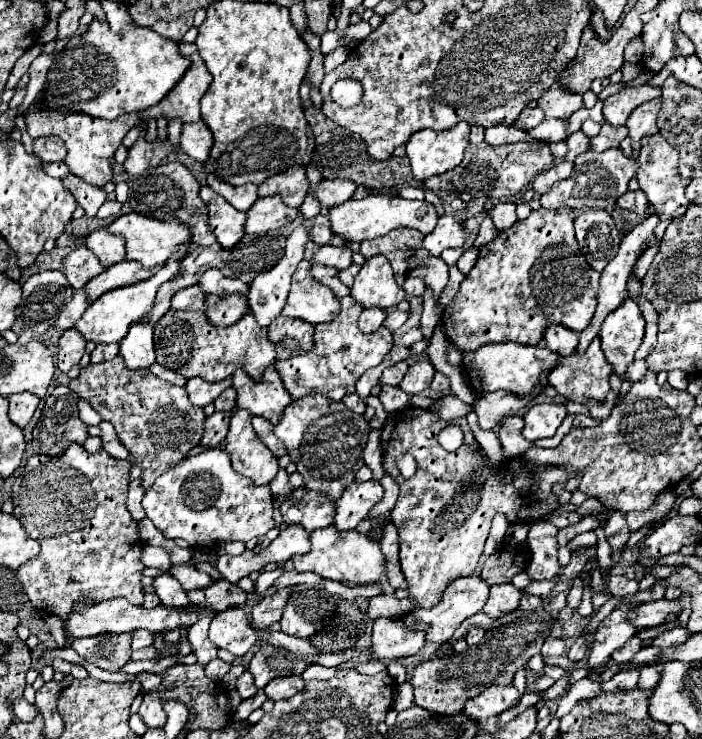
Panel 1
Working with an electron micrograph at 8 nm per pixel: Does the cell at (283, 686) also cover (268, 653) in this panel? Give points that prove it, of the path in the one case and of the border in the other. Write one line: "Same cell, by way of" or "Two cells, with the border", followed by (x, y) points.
Two cells, with the border (263, 689), (266, 685), (268, 685), (268, 683), (271, 683), (274, 679), (277, 679), (278, 677), (302, 676)

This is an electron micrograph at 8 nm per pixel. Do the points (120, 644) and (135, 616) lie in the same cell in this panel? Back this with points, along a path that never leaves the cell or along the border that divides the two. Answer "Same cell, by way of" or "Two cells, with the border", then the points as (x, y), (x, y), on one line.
Two cells, with the border (75, 638), (93, 637), (99, 634), (106, 633), (120, 634), (132, 632)

